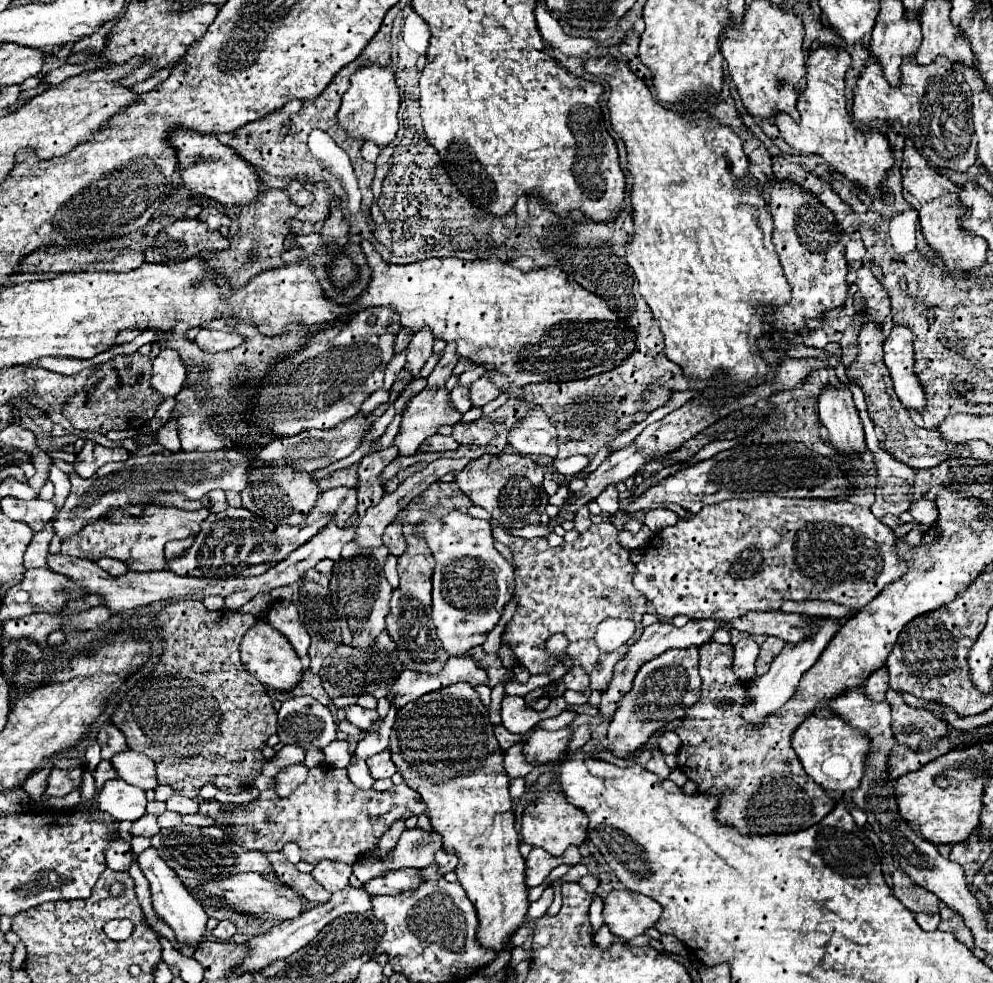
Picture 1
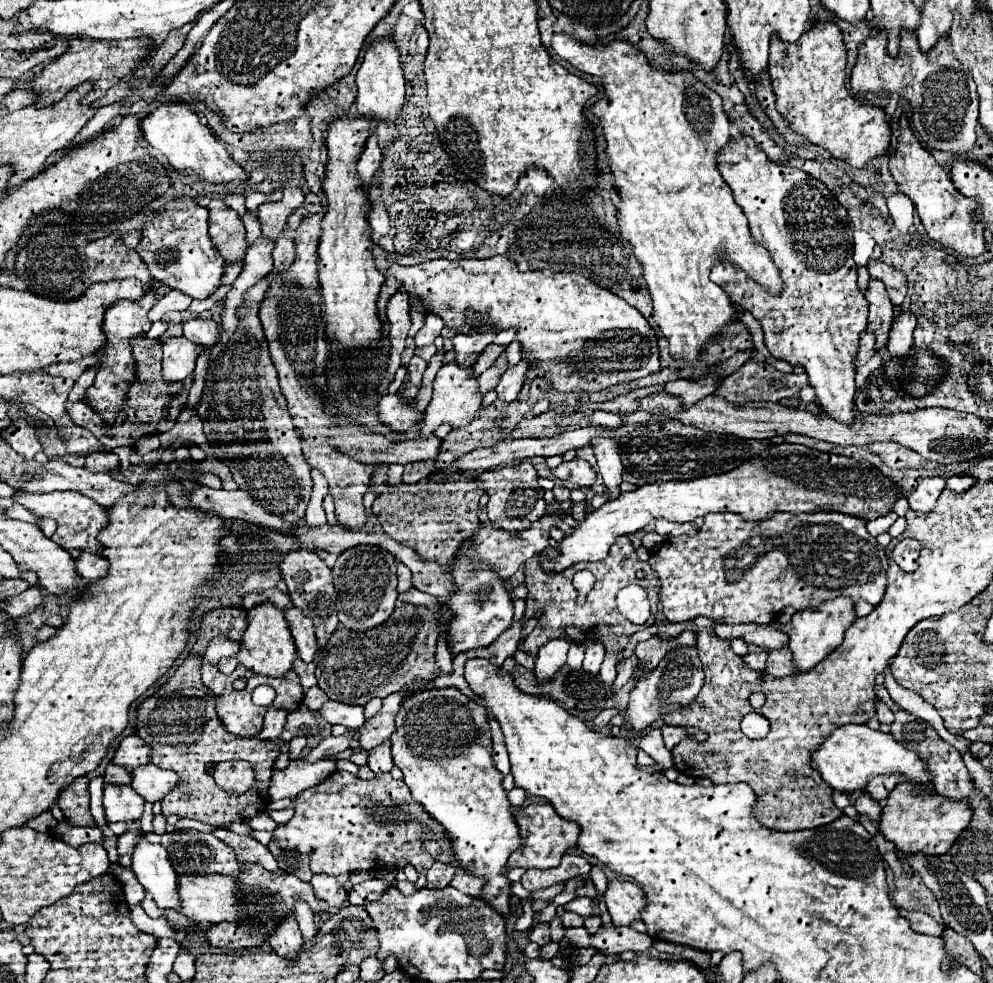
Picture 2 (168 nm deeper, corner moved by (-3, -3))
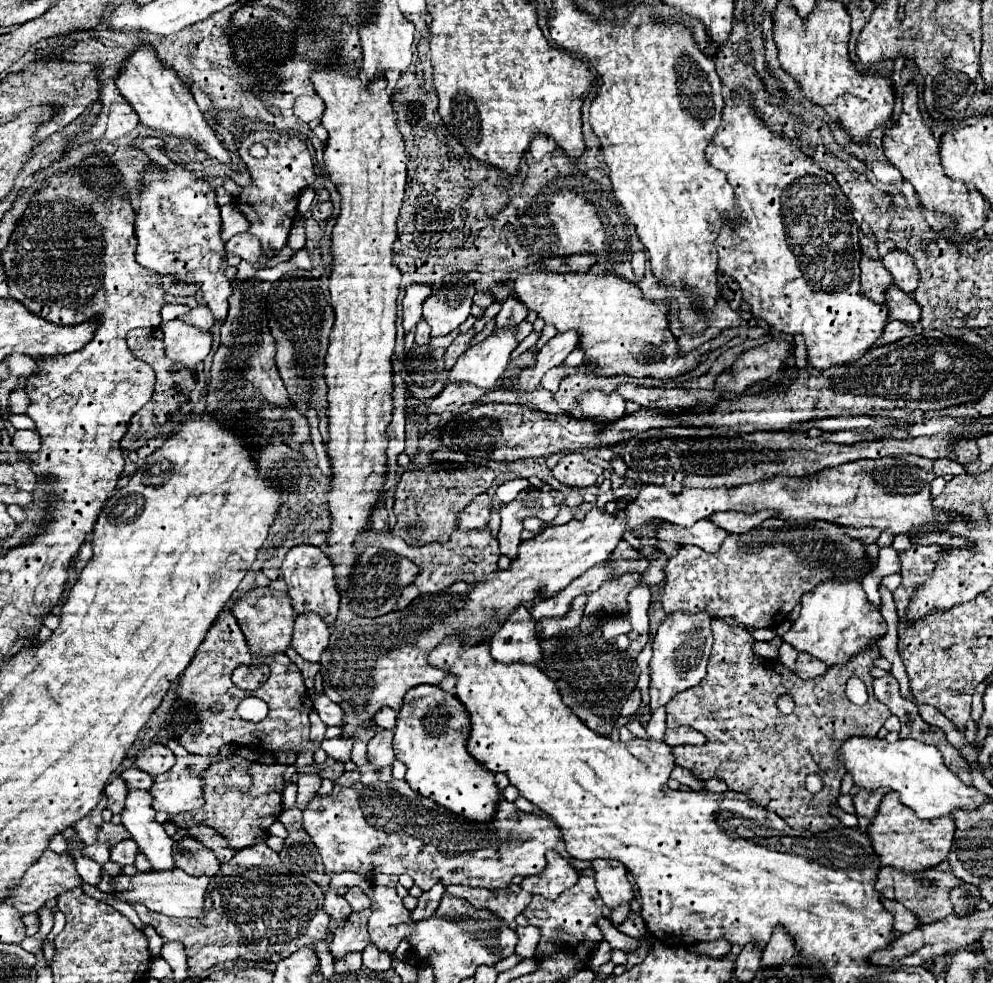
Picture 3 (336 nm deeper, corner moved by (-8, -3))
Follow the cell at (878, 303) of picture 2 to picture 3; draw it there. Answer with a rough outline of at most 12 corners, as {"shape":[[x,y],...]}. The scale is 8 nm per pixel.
{"shape":[[860,259],[862,293],[884,303],[890,271],[880,259]]}

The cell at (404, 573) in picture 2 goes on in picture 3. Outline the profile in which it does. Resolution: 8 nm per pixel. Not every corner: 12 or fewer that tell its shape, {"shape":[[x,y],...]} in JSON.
{"shape":[[414,585],[402,591],[398,609],[408,607],[420,591]]}

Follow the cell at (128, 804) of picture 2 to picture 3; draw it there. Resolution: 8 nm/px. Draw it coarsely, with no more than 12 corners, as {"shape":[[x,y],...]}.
{"shape":[[120,777],[106,785],[106,808],[122,813],[128,787]]}

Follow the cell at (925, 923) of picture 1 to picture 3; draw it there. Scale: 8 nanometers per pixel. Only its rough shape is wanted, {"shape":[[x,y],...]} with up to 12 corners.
{"shape":[[882,899],[882,907],[892,913],[894,929],[918,927],[918,919],[902,903]]}

